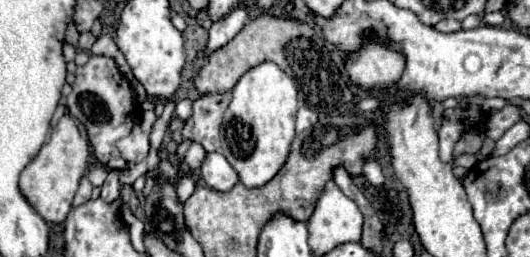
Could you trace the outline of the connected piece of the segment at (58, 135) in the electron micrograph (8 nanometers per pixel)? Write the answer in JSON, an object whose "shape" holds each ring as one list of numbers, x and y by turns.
{"shape":[[63,115,59,123,53,127,49,141,41,147,37,157,23,169,21,173,21,193,27,197,27,201,35,207,35,211,49,223,63,223,69,209,73,195,79,187,81,175,87,171,87,159,89,159,89,143,85,135,81,135,79,127,71,119,71,115]]}

